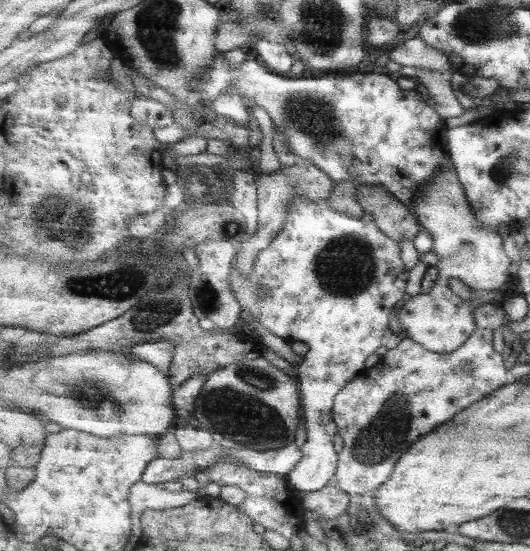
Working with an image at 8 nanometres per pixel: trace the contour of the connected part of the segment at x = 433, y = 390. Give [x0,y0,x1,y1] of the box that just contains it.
[333,328,514,496]

